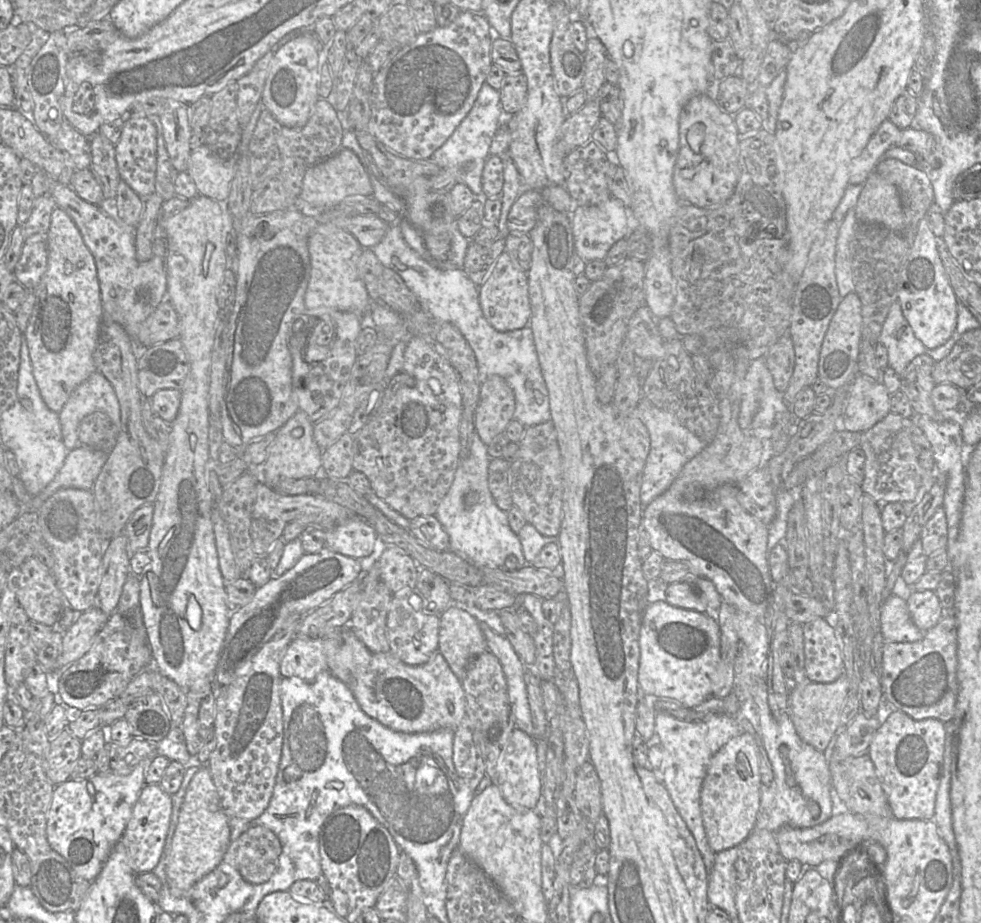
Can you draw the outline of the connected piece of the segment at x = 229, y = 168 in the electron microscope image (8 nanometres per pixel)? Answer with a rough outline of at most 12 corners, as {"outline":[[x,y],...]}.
{"outline":[[203,144],[187,173],[199,194],[226,202],[236,158]]}

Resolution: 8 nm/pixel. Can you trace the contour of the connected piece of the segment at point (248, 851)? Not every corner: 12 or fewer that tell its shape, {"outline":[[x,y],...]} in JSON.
{"outline":[[251,827],[238,839],[237,869],[250,884],[277,870],[281,843]]}

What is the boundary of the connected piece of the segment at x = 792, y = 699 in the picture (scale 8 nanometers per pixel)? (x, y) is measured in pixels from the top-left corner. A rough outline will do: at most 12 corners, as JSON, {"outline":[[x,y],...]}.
{"outline":[[796,685],[789,714],[803,742],[827,759],[850,685]]}

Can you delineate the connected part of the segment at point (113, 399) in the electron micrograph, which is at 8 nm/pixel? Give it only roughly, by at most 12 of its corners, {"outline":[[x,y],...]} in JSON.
{"outline":[[95,371],[59,414],[68,451],[79,443],[82,420],[100,411],[110,421],[99,448],[111,453],[121,425],[120,403],[109,380]]}

